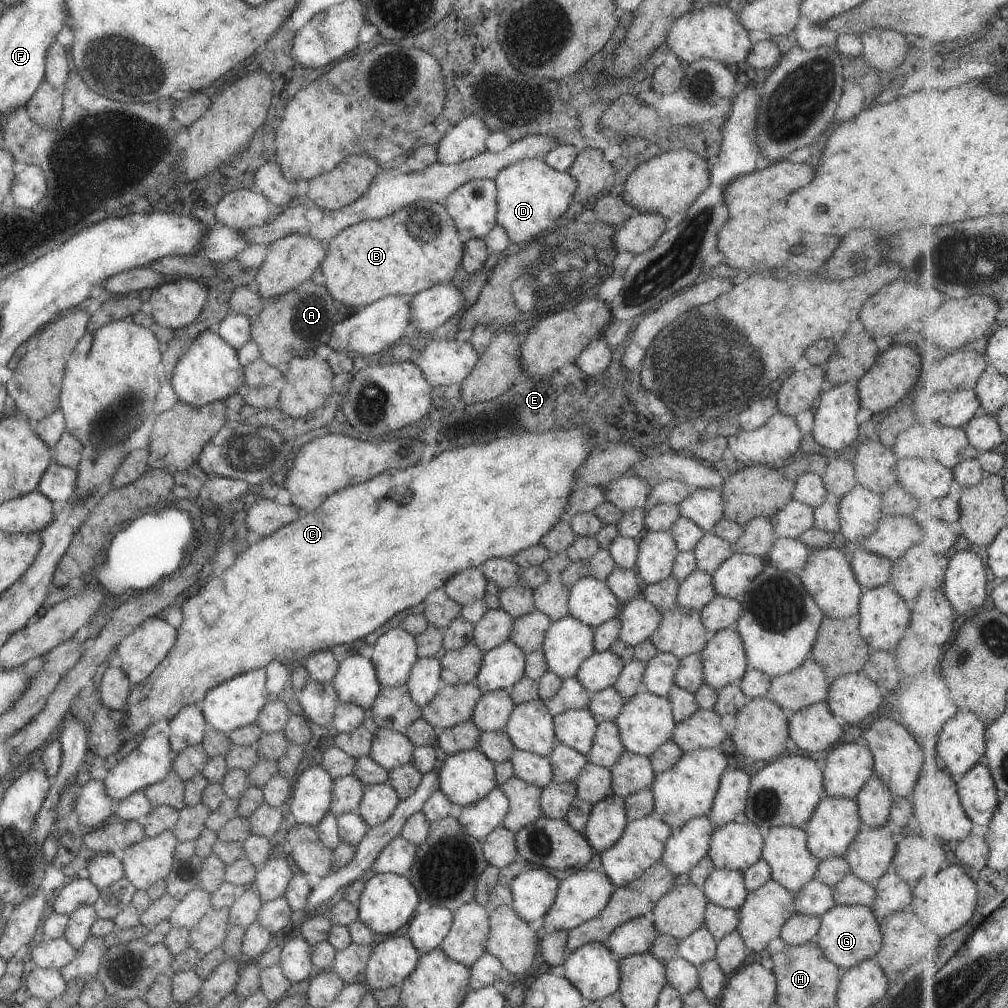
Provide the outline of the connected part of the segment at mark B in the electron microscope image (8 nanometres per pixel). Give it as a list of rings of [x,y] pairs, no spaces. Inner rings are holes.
[[[419,201],[403,206],[380,220],[361,220],[325,242],[325,258],[319,264],[323,285],[331,298],[345,306],[363,308],[388,295],[415,294],[434,285],[448,284],[460,267],[464,244],[441,203]]]

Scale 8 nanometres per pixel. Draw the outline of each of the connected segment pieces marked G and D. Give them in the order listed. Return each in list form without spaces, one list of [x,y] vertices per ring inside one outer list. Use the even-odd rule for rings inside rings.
[[[834,905],[820,916],[817,933],[811,941],[821,950],[825,960],[842,972],[872,959],[877,953],[881,945],[878,922],[867,906]]]
[[[538,158],[521,160],[513,165],[505,166],[505,168],[497,172],[492,180],[493,184],[495,184],[496,226],[482,239],[489,254],[501,253],[510,243],[521,244],[525,240],[529,242],[540,236],[541,233],[551,231],[567,211],[569,204],[572,202],[573,192],[577,189],[577,182],[566,171],[557,172],[557,170],[546,166]]]

